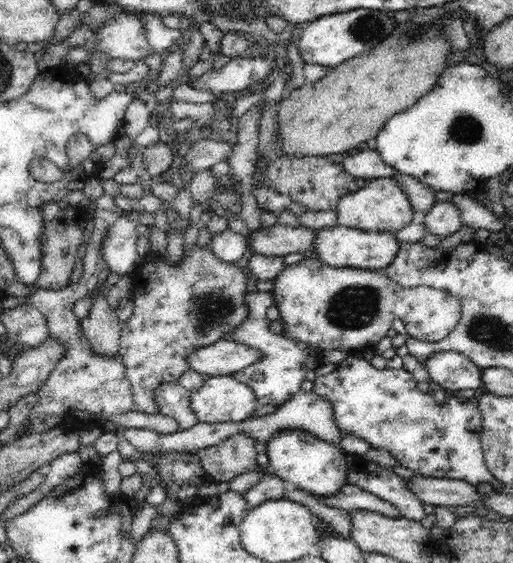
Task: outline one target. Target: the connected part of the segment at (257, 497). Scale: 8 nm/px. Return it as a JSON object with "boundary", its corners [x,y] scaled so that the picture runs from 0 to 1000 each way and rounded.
{"boundary":[[[507,805],[501,810],[501,824],[509,833],[507,840],[511,840],[511,845],[507,845],[507,853],[487,870],[481,870],[474,877],[487,902],[495,902],[519,888],[552,885],[556,876],[556,854],[534,840],[520,837],[524,822],[519,805]]]}

